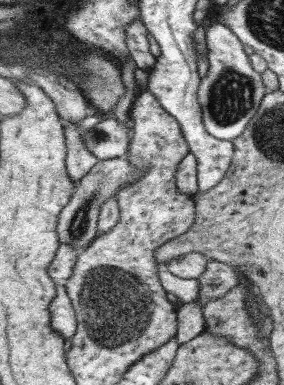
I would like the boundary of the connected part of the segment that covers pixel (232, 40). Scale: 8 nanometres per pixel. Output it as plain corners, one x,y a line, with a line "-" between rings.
213,22
205,30
208,68
201,77
198,99
204,111
208,134
221,141
232,141
245,130
265,94
261,77
249,65
245,47
223,22

